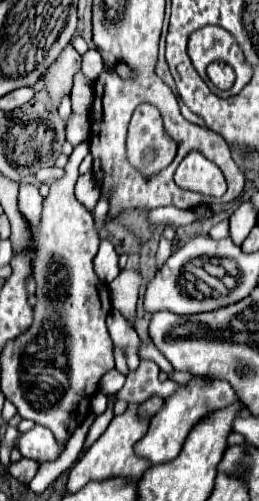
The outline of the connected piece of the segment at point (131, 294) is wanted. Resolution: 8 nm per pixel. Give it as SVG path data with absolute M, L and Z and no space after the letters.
M139 269L123 270L108 284L112 308L134 320L139 299L141 274Z

